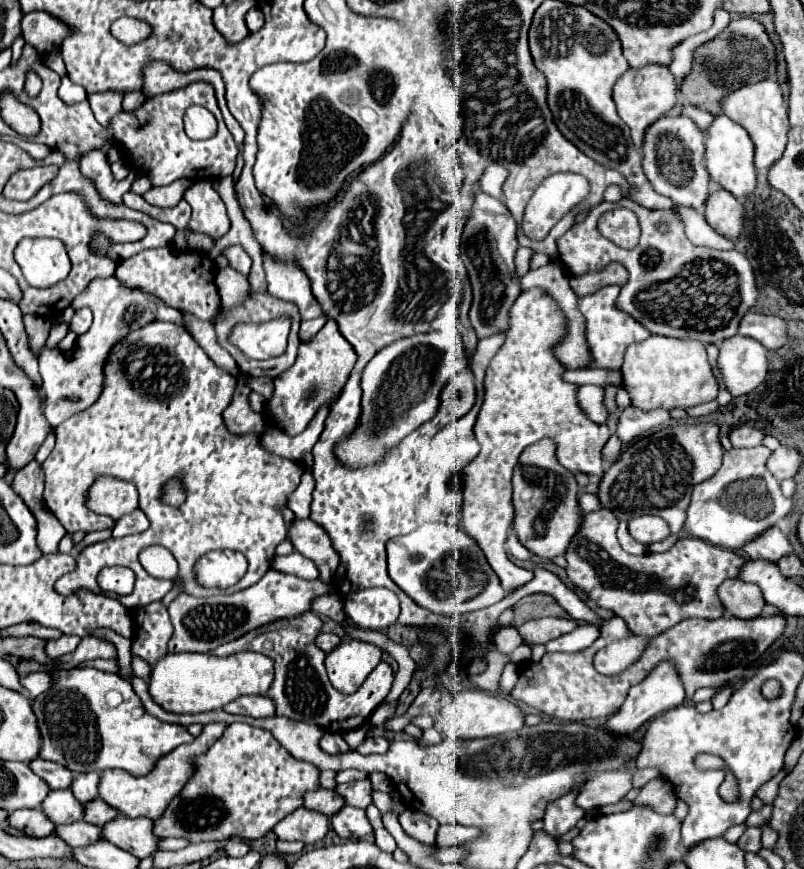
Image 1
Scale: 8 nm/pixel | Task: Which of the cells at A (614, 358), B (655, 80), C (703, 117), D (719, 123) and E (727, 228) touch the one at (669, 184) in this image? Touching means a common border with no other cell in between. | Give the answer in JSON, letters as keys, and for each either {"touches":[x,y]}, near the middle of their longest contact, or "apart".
{"A":"apart","B":{"touches":[649,126]},"C":{"touches":[694,122]},"D":{"touches":[704,158]},"E":{"touches":[707,199]}}

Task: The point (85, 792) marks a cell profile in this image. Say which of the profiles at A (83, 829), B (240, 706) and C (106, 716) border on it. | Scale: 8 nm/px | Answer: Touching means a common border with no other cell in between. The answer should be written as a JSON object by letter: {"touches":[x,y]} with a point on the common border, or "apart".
{"A":"apart","B":"apart","C":{"touches":[88,772]}}

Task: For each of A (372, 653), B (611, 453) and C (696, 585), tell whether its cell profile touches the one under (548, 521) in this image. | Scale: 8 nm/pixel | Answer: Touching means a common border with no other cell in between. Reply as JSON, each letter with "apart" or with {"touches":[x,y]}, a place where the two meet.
{"A":"apart","B":"apart","C":{"touches":[575,534]}}

